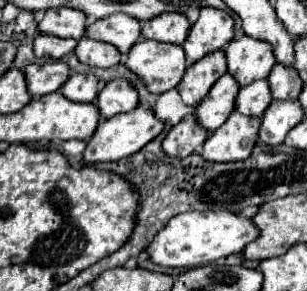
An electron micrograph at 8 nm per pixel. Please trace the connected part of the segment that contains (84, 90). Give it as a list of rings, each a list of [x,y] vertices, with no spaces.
[[[88,73],[88,75],[72,75],[64,85],[62,85],[62,95],[66,95],[66,99],[76,101],[76,103],[92,103],[98,95],[98,79]]]

